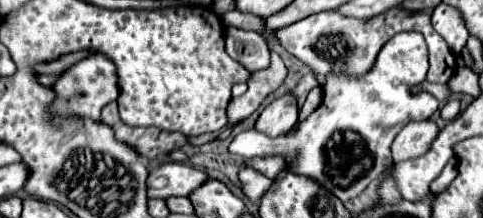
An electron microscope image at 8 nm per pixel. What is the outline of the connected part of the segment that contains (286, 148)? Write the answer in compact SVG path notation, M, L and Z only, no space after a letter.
M397 33L393 39L389 39L381 53L377 55L377 63L373 71L365 73L361 79L335 79L335 75L329 75L327 85L323 87L323 103L315 113L311 113L305 121L299 121L299 131L279 137L267 137L255 129L241 131L229 145L231 153L237 153L245 159L259 157L259 155L285 155L287 163L293 167L293 171L301 171L303 175L313 175L313 179L321 181L333 195L337 195L341 201L349 201L357 197L371 181L375 181L391 163L391 143L395 135L409 123L409 121L425 121L429 119L437 109L439 101L429 93L413 95L411 87L421 83L427 75L427 47L421 33Z

